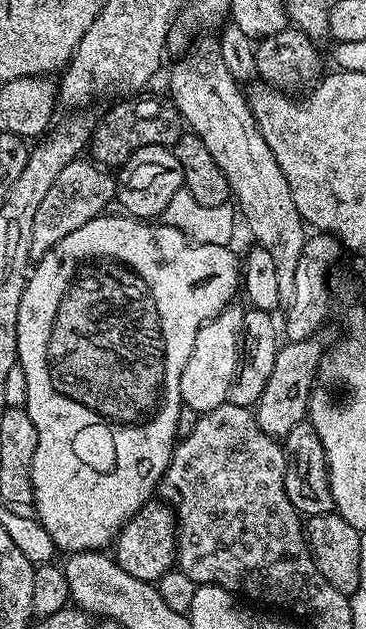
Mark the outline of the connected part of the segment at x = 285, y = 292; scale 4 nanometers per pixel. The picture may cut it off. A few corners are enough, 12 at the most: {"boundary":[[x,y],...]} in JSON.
{"boundary":[[219,41],[189,45],[170,101],[274,256],[282,303],[306,223]]}

